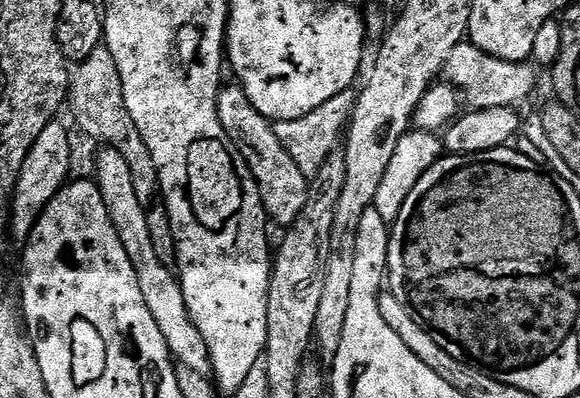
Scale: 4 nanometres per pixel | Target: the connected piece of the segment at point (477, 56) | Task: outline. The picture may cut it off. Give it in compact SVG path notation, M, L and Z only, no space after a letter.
M465 41L454 48L452 58L448 60L442 75L457 92L462 93L463 102L469 108L481 111L517 106L516 103L530 96L535 89L535 71L537 72L527 62L502 61L498 57L490 57L490 53L478 49L470 41Z

